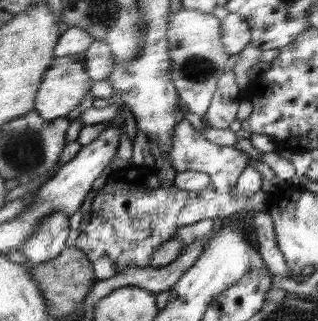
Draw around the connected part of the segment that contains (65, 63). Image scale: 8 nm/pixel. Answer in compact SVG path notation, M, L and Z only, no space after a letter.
M75 56L56 57L36 94L35 110L46 120L66 118L90 89L87 69Z

